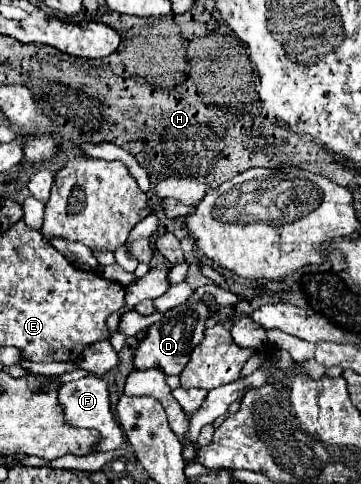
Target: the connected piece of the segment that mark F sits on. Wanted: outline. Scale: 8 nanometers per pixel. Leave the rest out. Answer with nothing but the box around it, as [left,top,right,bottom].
[57,374,127,452]

